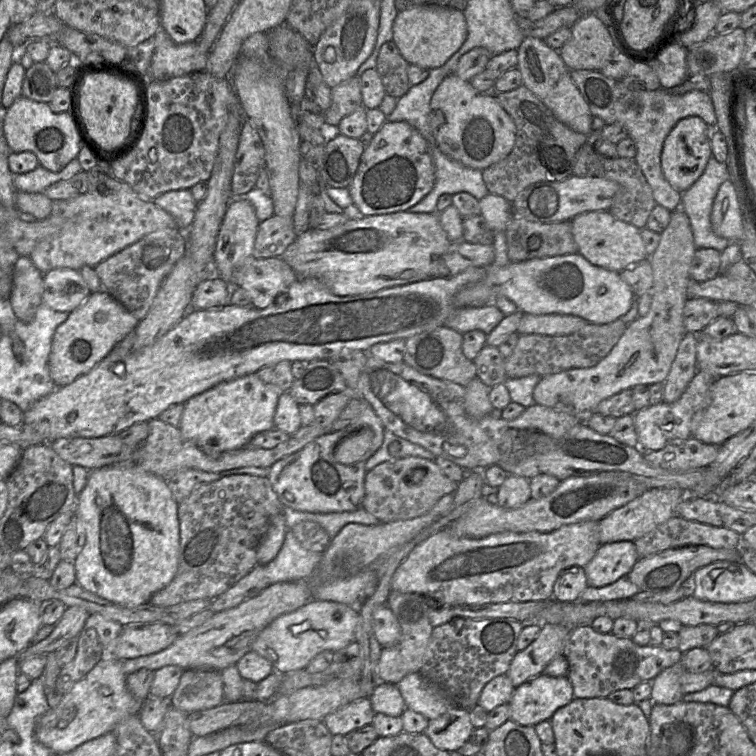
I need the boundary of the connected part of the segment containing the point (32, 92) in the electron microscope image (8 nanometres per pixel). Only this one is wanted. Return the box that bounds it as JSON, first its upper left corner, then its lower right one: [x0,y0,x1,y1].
[21,62,57,103]

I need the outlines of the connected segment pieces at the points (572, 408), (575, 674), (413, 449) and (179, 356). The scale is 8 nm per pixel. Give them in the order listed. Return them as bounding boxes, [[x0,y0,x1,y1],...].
[[533,209,696,417],[563,625,683,699],[365,430,436,472],[23,267,488,442]]

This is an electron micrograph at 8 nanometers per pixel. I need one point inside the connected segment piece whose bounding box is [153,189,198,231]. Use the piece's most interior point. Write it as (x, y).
(180, 204)

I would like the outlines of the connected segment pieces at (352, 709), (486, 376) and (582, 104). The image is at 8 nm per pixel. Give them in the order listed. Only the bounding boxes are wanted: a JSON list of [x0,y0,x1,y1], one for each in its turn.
[[323,698,375,735],[473,345,505,388],[517,36,594,136]]

